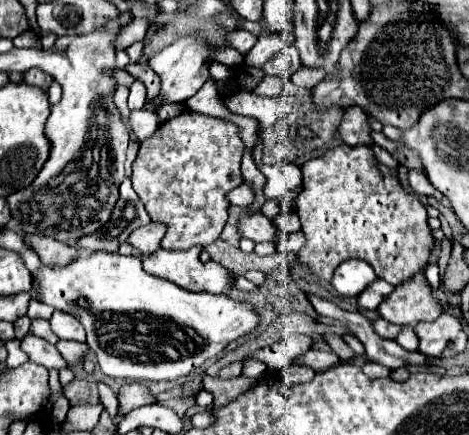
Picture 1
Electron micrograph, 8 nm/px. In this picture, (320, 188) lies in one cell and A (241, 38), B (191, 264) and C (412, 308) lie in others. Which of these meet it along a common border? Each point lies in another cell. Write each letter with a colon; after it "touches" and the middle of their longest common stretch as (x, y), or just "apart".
A: apart
B: apart
C: touches (407, 280)

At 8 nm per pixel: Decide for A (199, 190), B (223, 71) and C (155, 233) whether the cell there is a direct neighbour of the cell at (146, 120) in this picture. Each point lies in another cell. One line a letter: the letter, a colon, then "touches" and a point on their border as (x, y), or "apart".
A: touches (150, 136)
B: apart
C: apart

